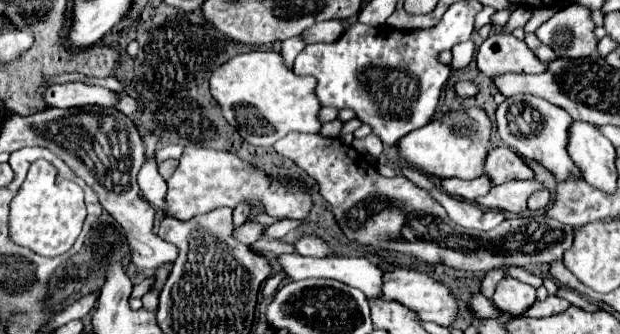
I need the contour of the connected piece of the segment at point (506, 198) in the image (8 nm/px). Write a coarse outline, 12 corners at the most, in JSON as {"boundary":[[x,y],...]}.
{"boundary":[[537,180],[493,186],[477,204],[505,212],[525,212]]}

